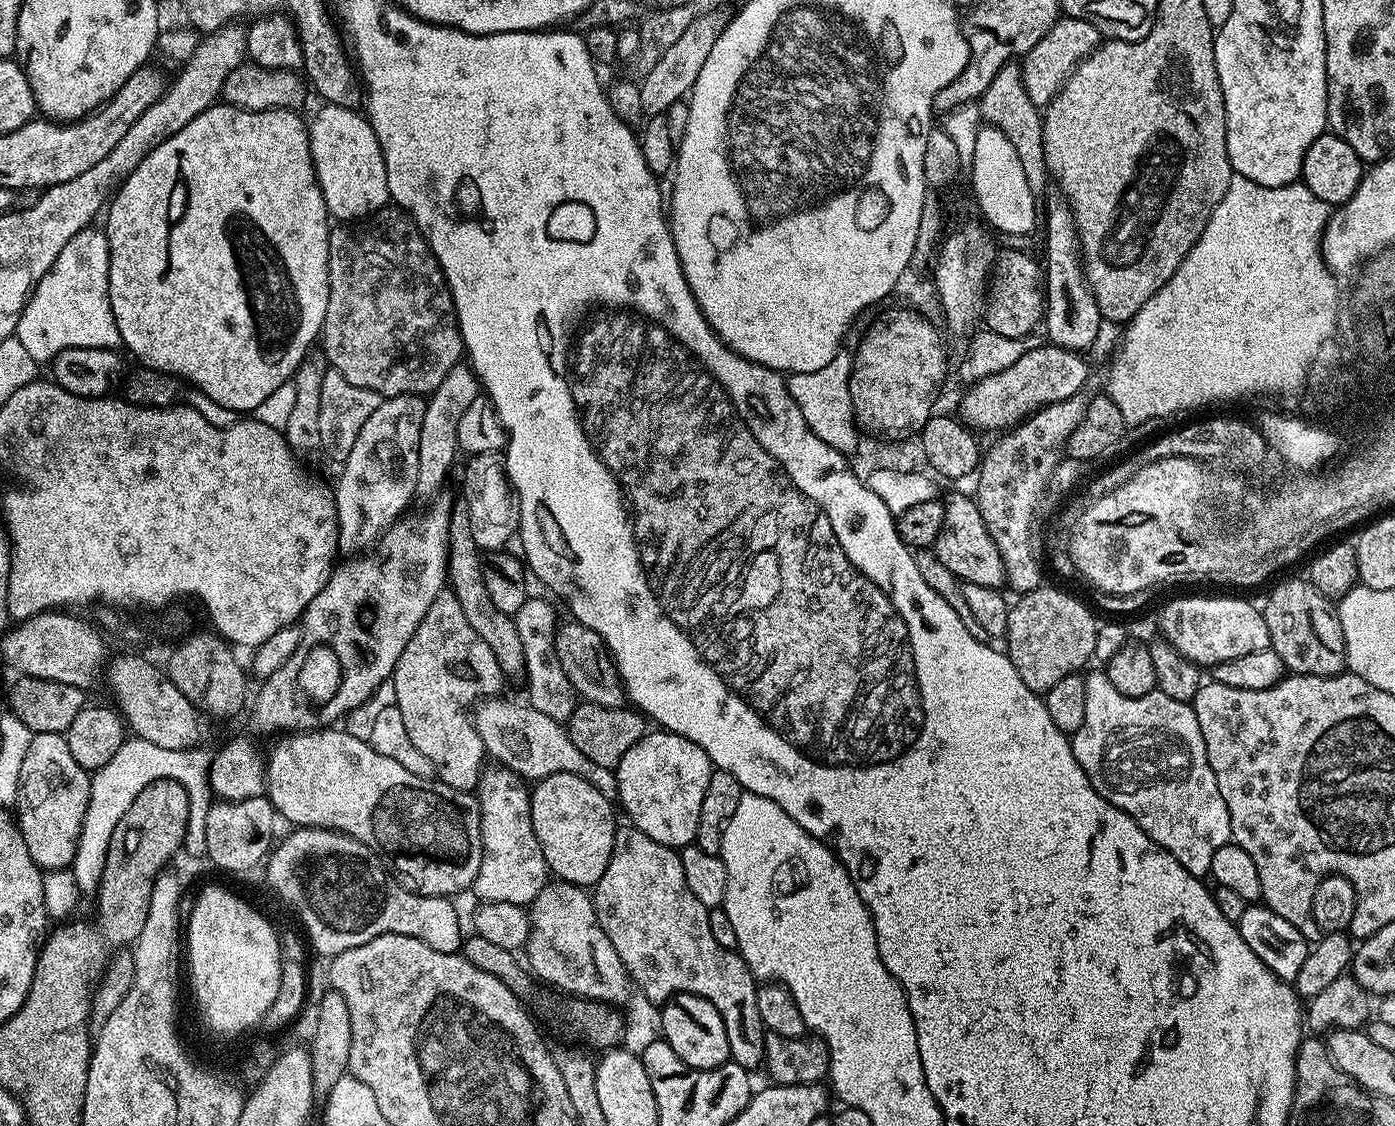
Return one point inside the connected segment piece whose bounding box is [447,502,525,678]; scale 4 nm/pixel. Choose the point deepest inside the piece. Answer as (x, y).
(497, 628)

